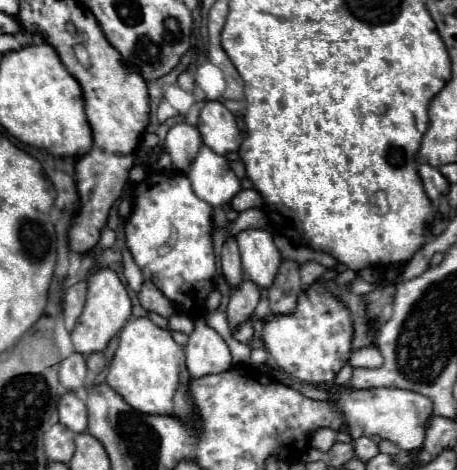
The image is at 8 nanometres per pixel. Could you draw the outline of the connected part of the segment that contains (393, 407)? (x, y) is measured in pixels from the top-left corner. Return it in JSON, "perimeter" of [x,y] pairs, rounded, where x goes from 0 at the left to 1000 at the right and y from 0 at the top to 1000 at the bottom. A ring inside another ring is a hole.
{"perimeter":[[[737,826],[729,851],[737,872],[755,889],[772,936],[781,936],[786,928],[829,928],[899,966],[926,953],[934,906],[947,889],[947,855],[934,843],[873,826],[803,826],[772,834]]]}

